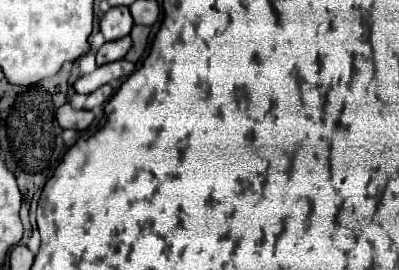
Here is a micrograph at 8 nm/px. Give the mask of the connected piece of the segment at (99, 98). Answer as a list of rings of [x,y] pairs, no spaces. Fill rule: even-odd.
[[[105,85],[105,87],[97,89],[97,91],[93,91],[93,93],[87,97],[87,101],[85,101],[85,109],[95,109],[95,107],[103,105],[111,95],[113,95],[111,85]]]

